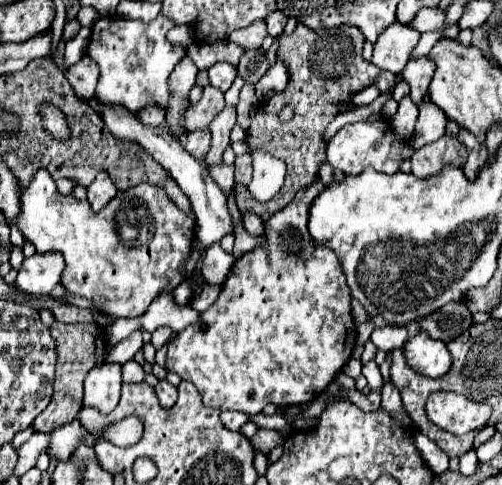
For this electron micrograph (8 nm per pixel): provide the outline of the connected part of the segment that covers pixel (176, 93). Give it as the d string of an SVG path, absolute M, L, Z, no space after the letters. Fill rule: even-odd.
M186 55L170 76L170 112L168 112L166 122L176 132L176 136L178 136L178 120L184 112L182 100L188 96L190 88L196 84L196 74L198 74L196 64Z

